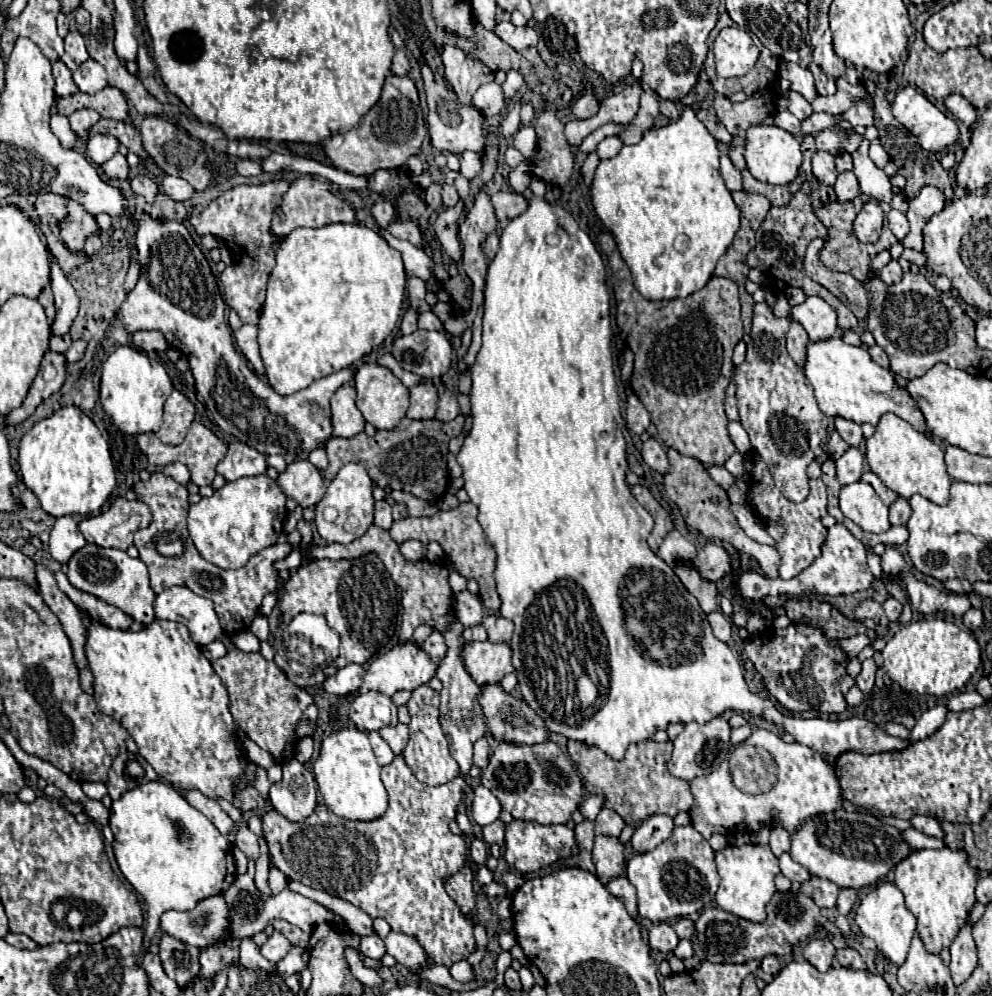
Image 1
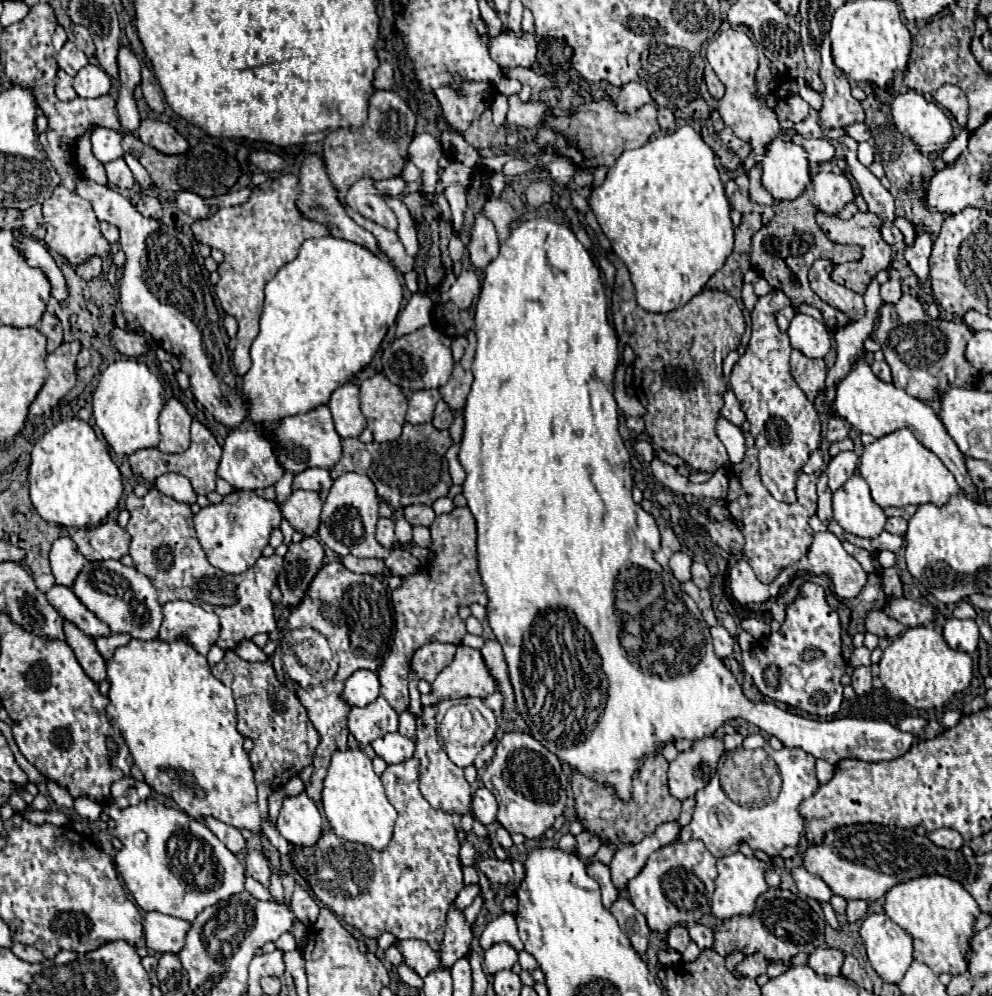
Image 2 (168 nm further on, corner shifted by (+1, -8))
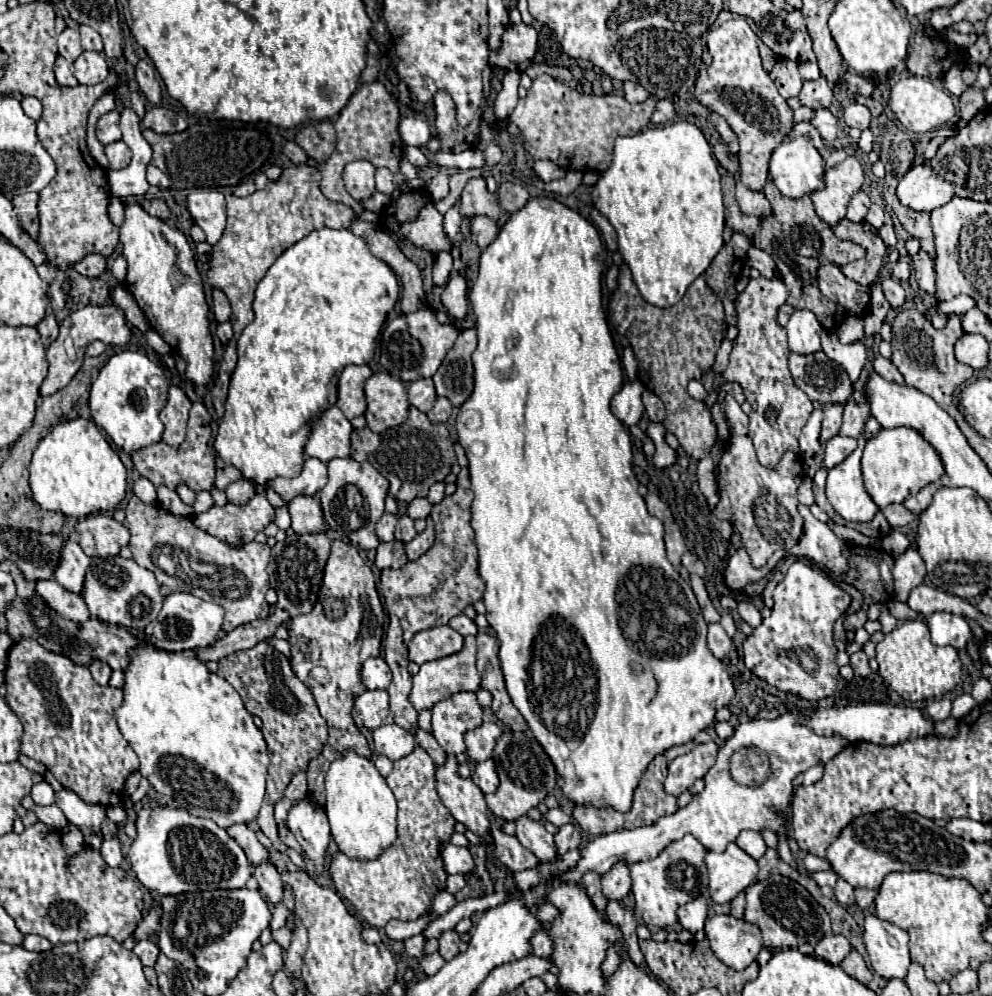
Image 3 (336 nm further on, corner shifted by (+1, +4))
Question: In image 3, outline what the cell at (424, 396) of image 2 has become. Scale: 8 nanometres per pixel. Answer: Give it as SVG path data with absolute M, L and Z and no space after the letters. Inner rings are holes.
M422 378L408 384L408 402L416 406L420 412L430 412L434 400L436 400L436 390L432 378L430 380Z

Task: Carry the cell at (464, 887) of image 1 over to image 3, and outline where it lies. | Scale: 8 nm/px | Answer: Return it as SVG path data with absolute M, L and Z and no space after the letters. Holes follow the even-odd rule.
M448 930L440 936L440 956L444 960L452 960L456 954L458 954L458 944L460 944L460 938L458 938L458 932L456 930Z

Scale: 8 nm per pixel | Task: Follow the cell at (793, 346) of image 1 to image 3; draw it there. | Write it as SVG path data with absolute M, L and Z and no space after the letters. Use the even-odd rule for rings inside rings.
M824 352L816 354L790 354L790 372L794 378L794 384L806 392L806 396L816 402L816 404L844 404L850 394L852 394L852 382L844 370L844 380L842 368L834 362L834 372L832 372L832 362Z

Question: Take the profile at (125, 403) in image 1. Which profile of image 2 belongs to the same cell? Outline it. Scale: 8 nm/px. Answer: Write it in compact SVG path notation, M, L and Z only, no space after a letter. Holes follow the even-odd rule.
M122 358L112 362L98 380L94 392L94 420L104 438L116 454L132 454L140 448L152 448L160 442L158 414L166 404L166 394L160 380L148 370L146 364L134 358Z

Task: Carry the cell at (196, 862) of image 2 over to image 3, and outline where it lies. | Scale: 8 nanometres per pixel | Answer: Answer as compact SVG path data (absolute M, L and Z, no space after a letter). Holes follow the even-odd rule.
M142 808L136 818L138 836L130 846L130 864L138 876L138 880L158 896L176 896L182 892L196 892L196 890L234 890L244 888L246 880L252 876L252 864L248 862L244 850L236 840L230 840L228 832L222 830L208 818L196 818L180 808Z

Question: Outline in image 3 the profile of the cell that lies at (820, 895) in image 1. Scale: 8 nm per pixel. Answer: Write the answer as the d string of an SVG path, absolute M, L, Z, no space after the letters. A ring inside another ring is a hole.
M838 878L836 888L834 888L834 894L836 894L836 898L838 898L838 902L840 902L840 904L844 904L844 906L854 904L854 888L852 888L846 880Z

